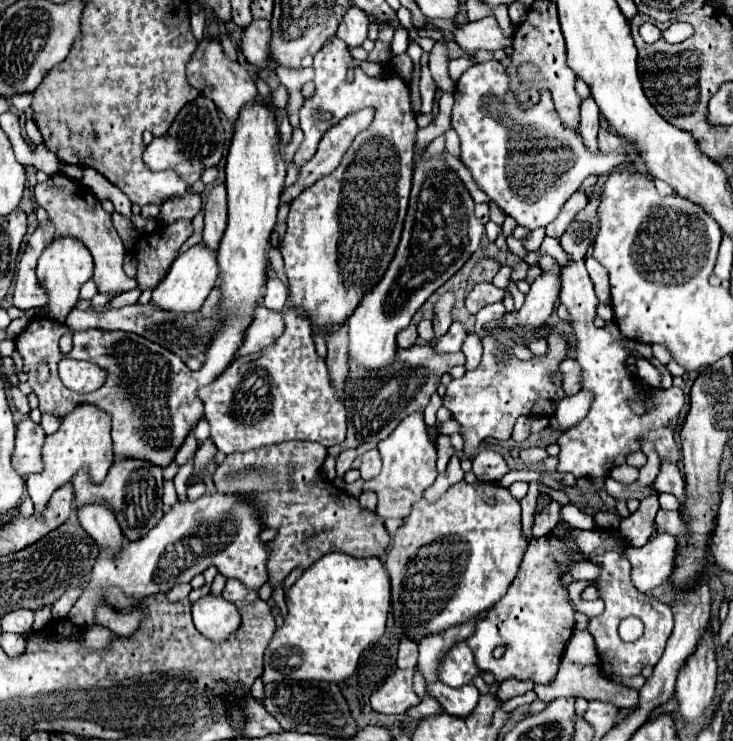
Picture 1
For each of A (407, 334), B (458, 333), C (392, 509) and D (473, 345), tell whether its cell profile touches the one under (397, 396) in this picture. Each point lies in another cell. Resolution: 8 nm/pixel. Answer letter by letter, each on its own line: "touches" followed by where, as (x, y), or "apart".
A: touches (406, 347)
B: touches (443, 353)
C: touches (399, 423)
D: touches (465, 357)

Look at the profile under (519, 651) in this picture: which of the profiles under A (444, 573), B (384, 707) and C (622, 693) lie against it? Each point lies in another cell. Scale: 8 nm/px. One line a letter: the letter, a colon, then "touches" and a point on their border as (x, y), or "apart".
A: touches (509, 584)
B: apart
C: touches (555, 675)

